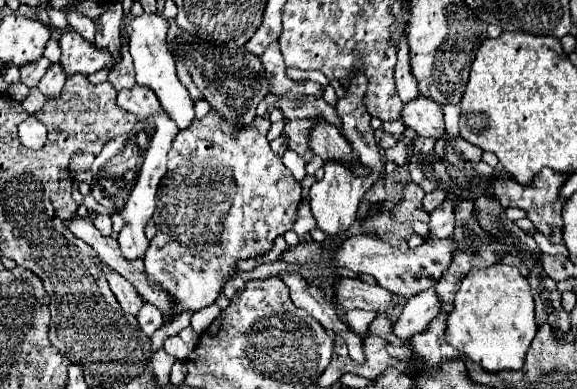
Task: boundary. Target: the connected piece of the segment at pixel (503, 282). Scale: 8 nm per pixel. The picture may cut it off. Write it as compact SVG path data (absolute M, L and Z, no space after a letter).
M497 263L487 269L473 269L463 277L445 329L447 343L461 355L475 361L489 373L521 369L535 333L537 323L533 317L533 295L529 281L517 267Z

